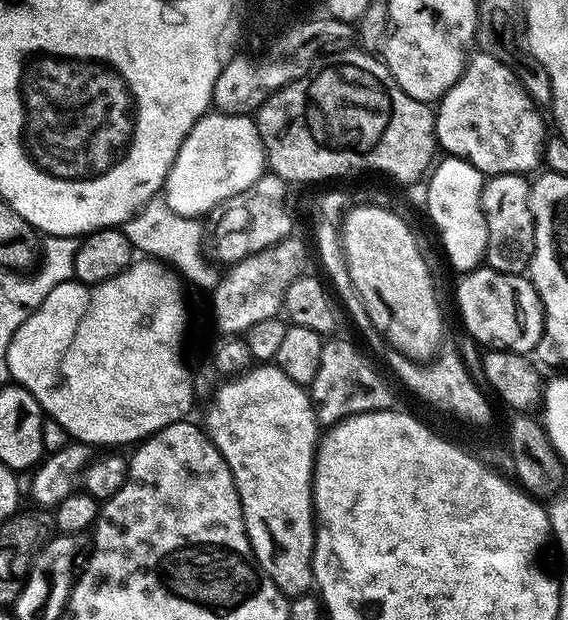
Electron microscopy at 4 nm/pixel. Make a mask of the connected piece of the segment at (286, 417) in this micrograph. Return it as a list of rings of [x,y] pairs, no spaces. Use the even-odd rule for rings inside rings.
[[[255,364],[242,373],[228,377],[216,385],[210,395],[207,415],[201,419],[207,437],[221,452],[235,481],[241,500],[243,519],[259,567],[277,584],[281,593],[298,596],[312,589],[315,577],[311,561],[315,551],[315,497],[311,483],[315,481],[315,452],[319,448],[321,427],[315,419],[315,406],[310,393],[298,386],[274,364]]]

